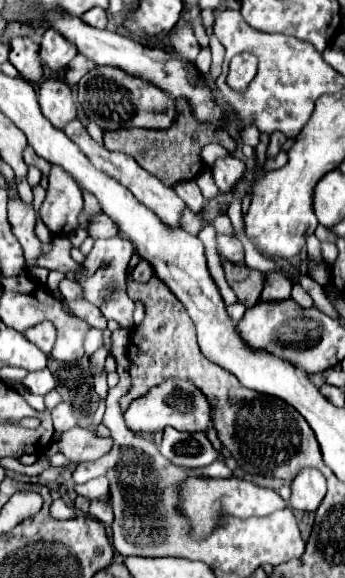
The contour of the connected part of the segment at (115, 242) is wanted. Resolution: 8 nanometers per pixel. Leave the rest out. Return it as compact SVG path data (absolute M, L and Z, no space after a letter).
M118 234L112 238L98 238L82 264L82 274L76 276L76 282L84 288L84 300L96 304L108 320L116 320L126 330L132 330L132 300L126 294L126 266L132 254L134 246L130 240L122 240Z

